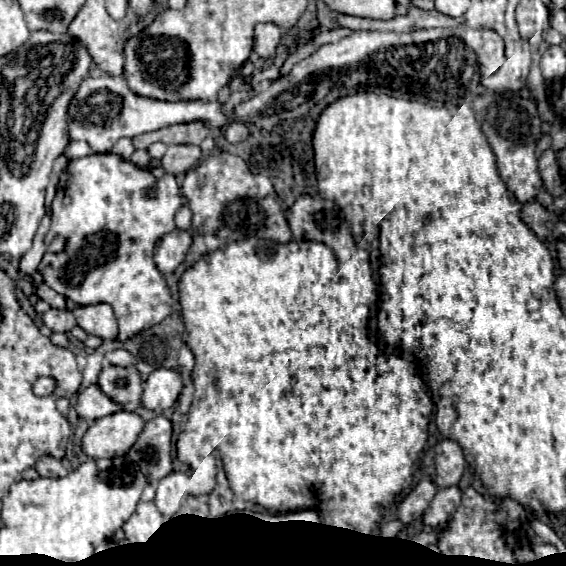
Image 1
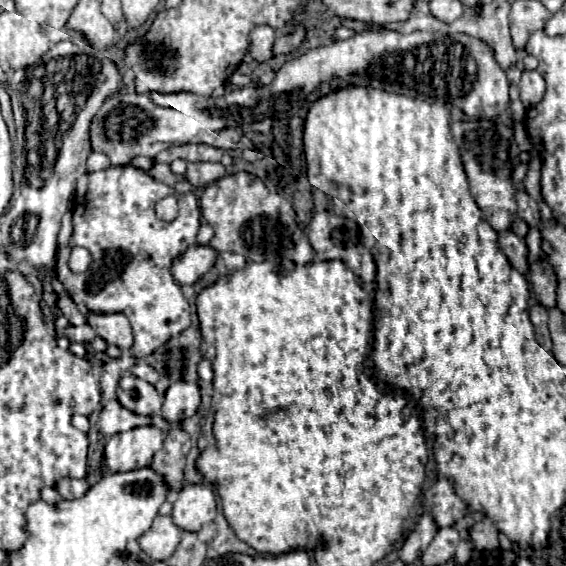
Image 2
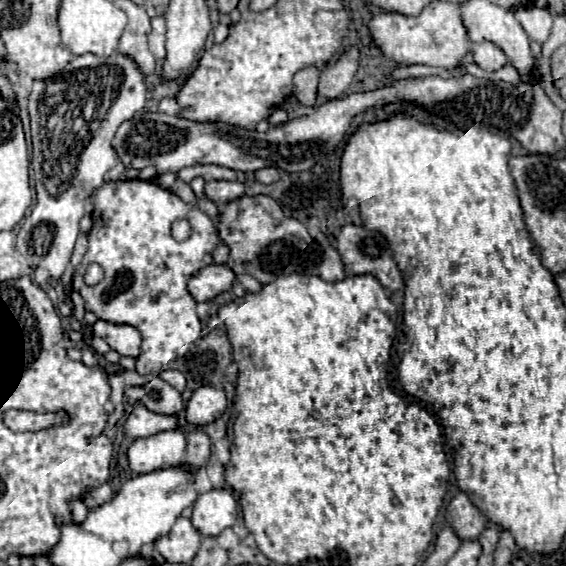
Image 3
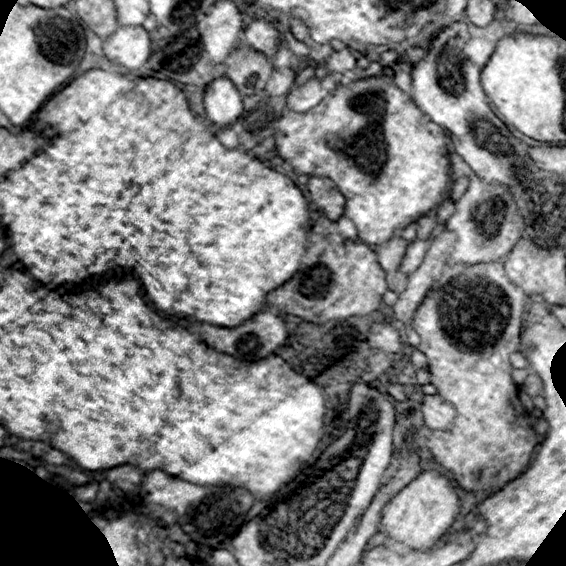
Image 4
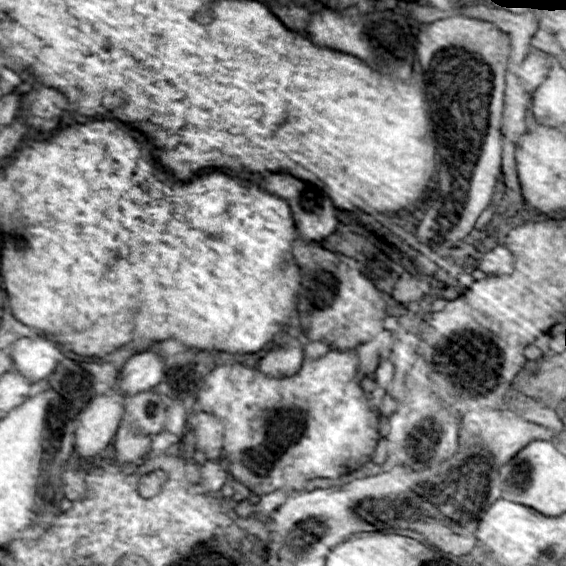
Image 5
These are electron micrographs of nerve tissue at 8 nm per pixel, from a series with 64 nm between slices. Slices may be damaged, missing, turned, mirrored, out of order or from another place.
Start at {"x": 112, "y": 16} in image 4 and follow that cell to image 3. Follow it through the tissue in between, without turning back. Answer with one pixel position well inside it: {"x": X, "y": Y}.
{"x": 208, "y": 562}

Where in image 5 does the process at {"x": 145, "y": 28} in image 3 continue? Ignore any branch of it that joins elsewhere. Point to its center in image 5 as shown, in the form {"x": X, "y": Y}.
{"x": 501, "y": 432}

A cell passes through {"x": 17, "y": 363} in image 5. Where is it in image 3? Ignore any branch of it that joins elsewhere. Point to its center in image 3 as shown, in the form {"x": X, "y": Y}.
{"x": 215, "y": 510}

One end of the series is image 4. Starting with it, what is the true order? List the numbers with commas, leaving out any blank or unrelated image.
4, 5, 1, 2, 3

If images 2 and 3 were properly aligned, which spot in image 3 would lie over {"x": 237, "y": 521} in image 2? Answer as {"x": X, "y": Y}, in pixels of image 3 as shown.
{"x": 255, "y": 530}

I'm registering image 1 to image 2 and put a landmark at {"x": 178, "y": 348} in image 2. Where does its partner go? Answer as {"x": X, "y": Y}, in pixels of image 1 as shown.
{"x": 162, "y": 333}

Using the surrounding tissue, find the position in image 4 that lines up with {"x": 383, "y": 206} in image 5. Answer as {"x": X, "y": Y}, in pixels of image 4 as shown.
{"x": 310, "y": 384}

